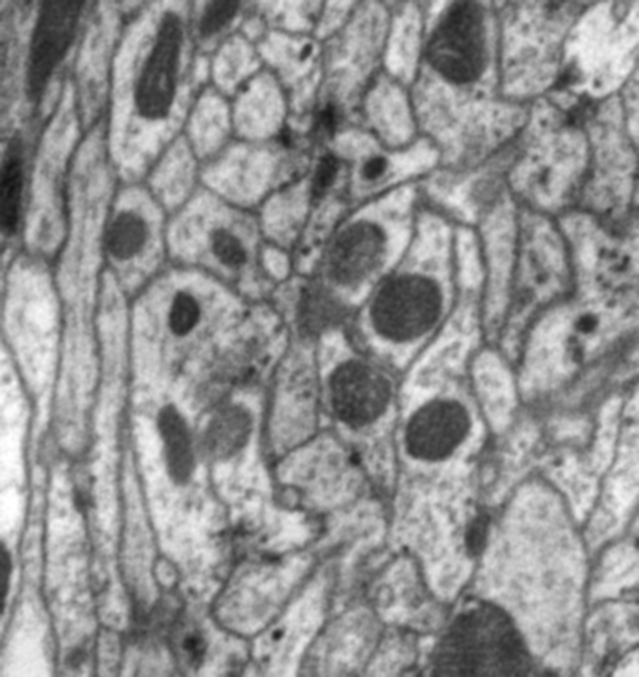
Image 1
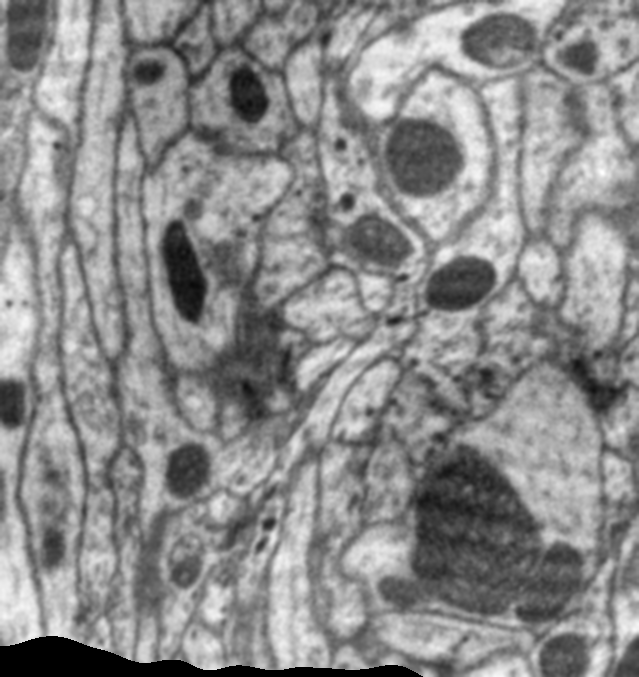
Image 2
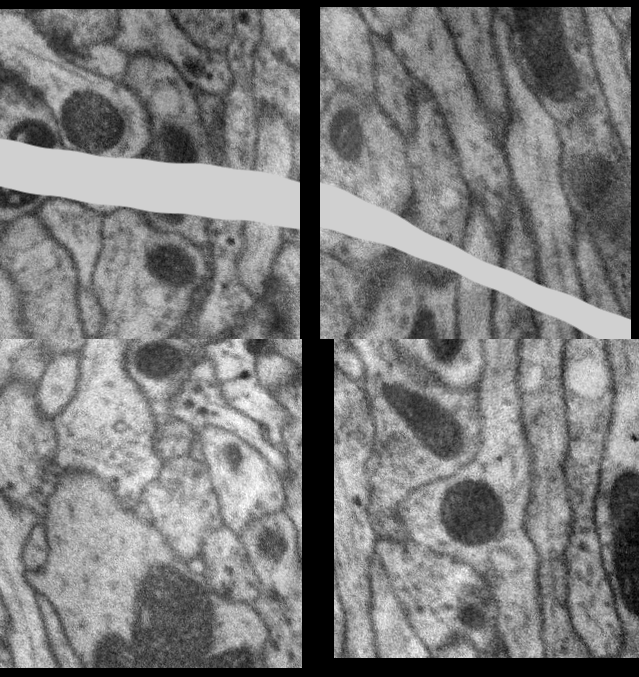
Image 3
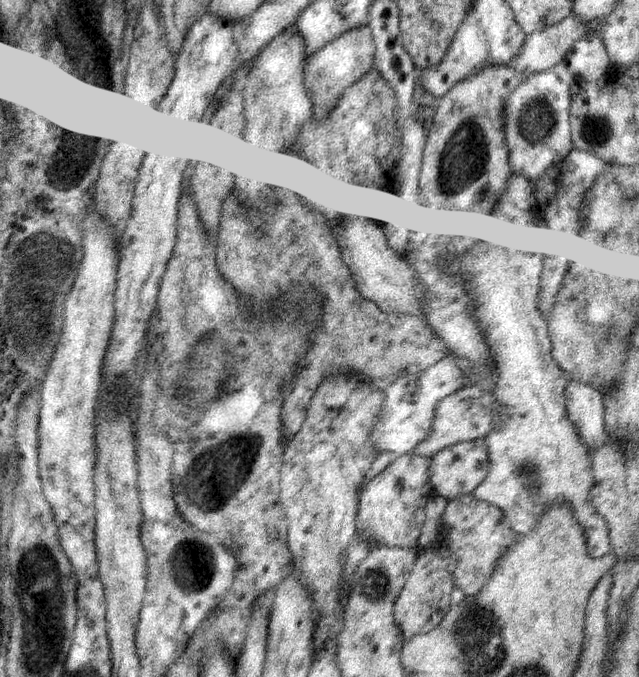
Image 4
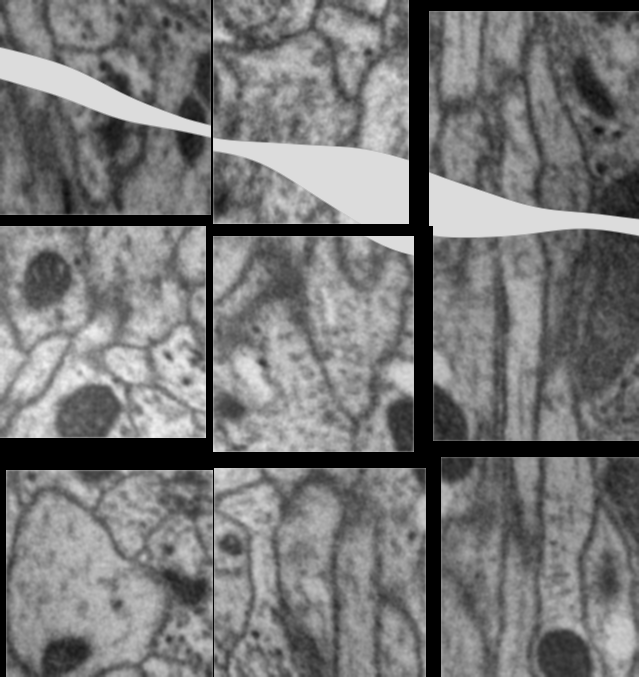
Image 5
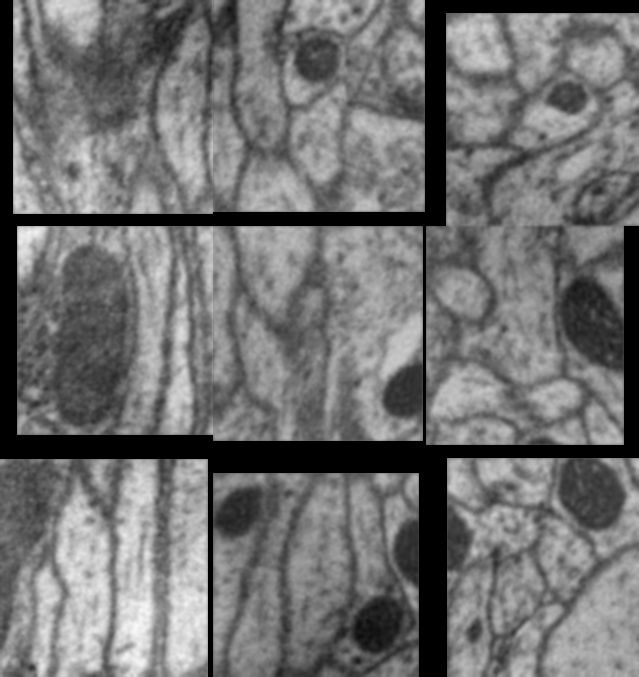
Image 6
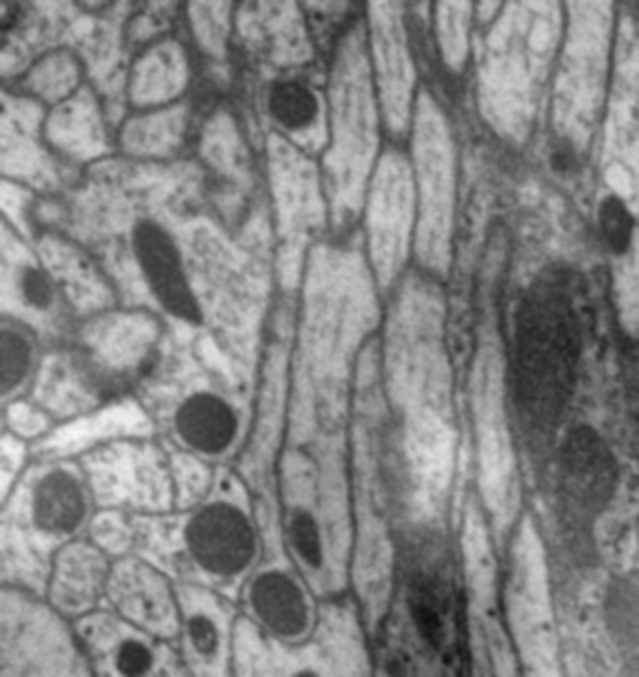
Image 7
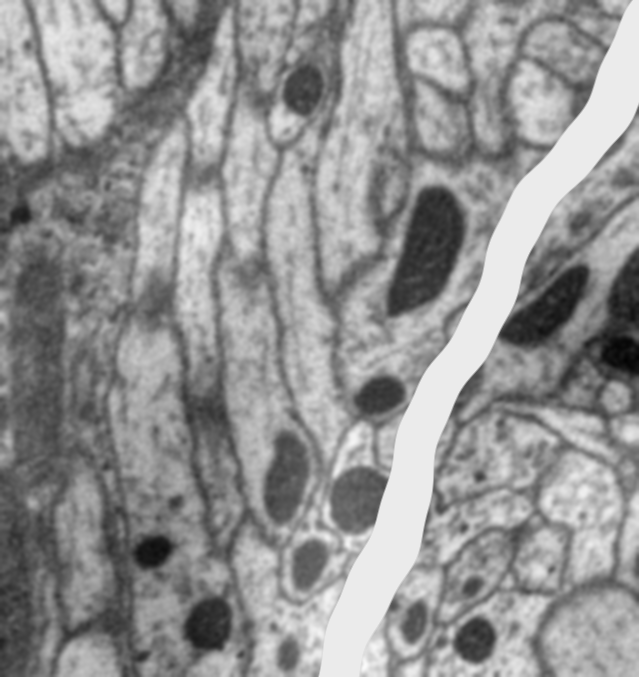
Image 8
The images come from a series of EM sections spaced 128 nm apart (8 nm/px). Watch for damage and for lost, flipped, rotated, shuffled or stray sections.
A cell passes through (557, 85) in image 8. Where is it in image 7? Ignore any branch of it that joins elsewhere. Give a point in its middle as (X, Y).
(73, 128)

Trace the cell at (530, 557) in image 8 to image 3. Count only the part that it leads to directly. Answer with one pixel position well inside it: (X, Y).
(182, 505)

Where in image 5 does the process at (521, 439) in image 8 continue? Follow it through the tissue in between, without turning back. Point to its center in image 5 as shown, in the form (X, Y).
(162, 422)

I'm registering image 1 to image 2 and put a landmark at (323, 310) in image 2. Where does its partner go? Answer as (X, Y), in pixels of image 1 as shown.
(316, 465)

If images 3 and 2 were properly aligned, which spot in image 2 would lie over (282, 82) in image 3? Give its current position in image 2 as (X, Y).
(293, 46)

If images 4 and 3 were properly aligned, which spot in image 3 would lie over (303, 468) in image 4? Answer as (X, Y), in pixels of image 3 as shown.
(353, 423)

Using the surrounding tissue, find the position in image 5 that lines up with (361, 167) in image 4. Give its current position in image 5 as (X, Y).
(301, 111)

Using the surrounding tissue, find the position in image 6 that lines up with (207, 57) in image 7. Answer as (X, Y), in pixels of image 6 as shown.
(403, 27)

